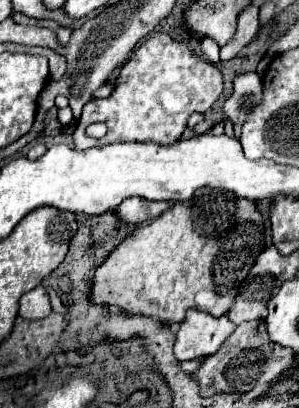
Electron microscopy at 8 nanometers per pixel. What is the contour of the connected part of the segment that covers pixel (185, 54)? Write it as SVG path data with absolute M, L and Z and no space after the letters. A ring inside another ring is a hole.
M156 33L150 39L146 39L134 53L132 57L122 65L120 75L116 77L114 91L106 99L90 99L84 105L82 117L78 121L78 127L74 131L74 145L76 149L86 149L86 147L96 147L96 145L106 145L116 143L116 141L152 141L160 145L174 143L182 137L188 117L192 113L204 113L208 111L214 101L222 95L224 89L224 77L216 69L216 65L204 61L194 53L194 49L188 43L182 43L180 39L174 39L168 33ZM90 123L106 123L108 133L102 139L90 139L86 137L86 127Z

